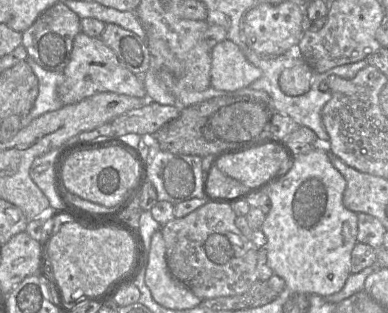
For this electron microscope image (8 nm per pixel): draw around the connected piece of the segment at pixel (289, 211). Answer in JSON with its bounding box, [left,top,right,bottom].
[261,147,358,297]

